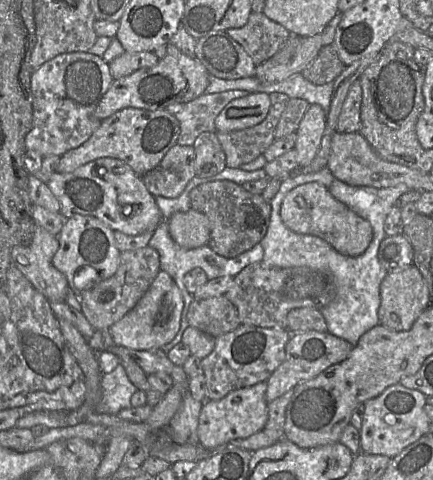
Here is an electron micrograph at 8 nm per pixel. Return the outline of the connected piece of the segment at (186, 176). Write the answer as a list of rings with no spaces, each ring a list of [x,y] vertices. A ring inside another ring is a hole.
[[[176,144],[160,163],[142,176],[142,181],[153,196],[176,198],[195,176],[195,152],[192,145]]]

